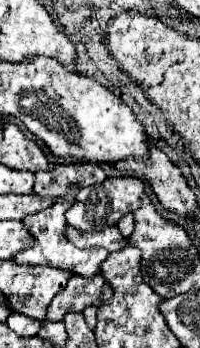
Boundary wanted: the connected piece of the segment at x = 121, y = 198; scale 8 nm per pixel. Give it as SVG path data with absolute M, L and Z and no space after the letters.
M111 177L111 179L105 179L103 183L83 187L75 195L75 203L67 209L65 219L71 227L75 227L79 231L99 231L107 225L115 225L125 213L137 211L139 203L141 203L141 195L143 195L143 181L141 179L137 179L137 177Z

